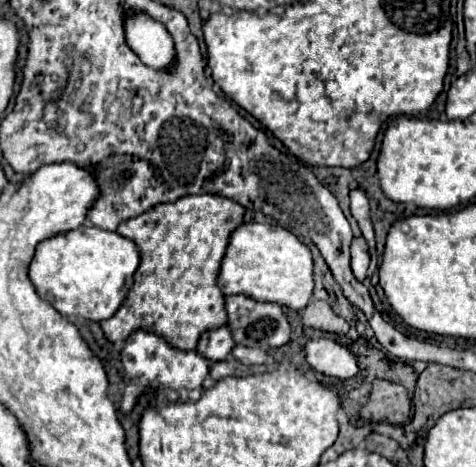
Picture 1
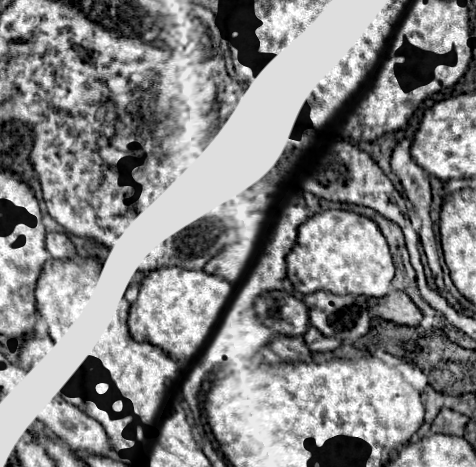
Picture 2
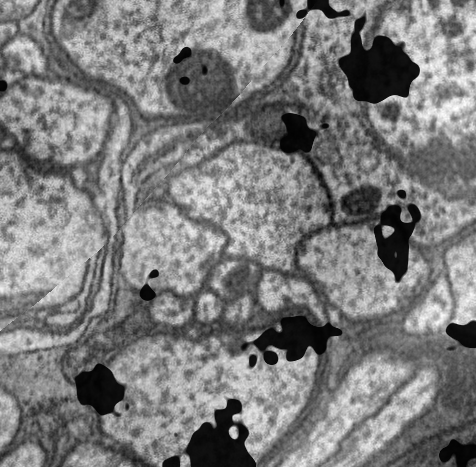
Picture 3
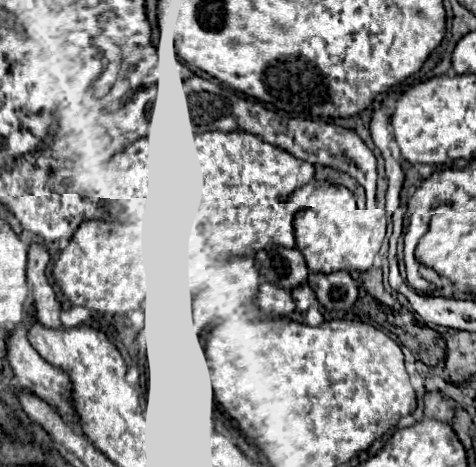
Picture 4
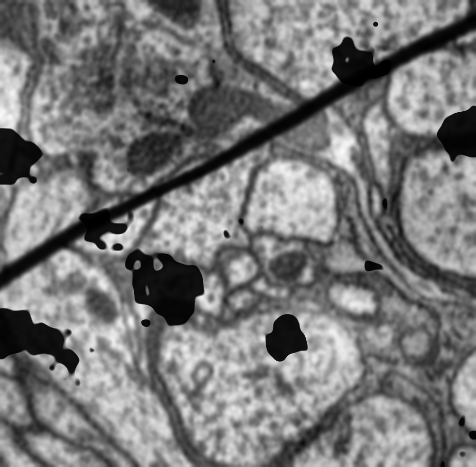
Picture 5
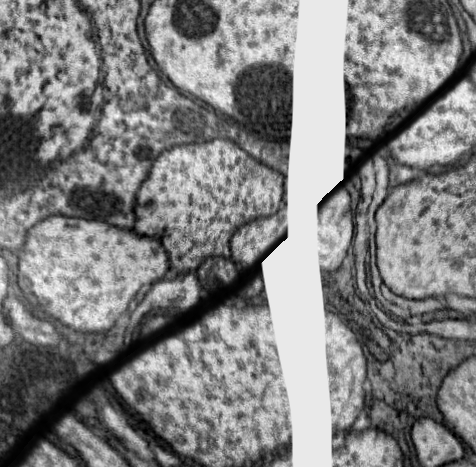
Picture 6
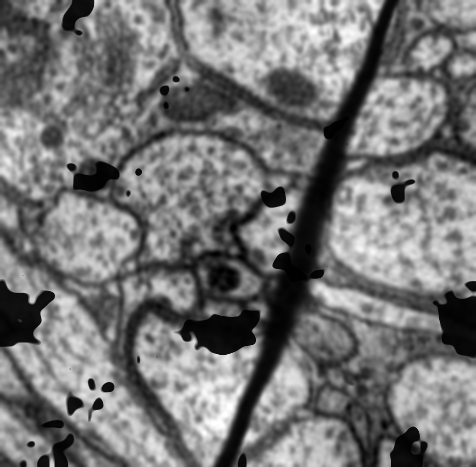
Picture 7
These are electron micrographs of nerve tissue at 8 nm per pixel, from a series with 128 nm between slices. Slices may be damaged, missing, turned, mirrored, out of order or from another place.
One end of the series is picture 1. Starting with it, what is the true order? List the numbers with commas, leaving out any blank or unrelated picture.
1, 5, 2, 7, 4, 3, 6

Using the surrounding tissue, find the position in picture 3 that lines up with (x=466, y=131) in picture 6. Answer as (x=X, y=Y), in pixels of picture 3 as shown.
(x=34, y=131)

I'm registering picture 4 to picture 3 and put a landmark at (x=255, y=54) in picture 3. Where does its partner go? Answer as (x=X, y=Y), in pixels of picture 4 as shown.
(x=217, y=54)

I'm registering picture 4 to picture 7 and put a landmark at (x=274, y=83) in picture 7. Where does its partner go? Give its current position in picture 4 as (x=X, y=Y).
(x=285, y=80)

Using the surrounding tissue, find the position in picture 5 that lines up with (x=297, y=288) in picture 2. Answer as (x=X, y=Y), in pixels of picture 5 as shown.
(x=247, y=231)

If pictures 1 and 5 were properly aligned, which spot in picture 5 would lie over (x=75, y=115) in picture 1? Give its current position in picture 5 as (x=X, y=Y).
(x=109, y=88)

